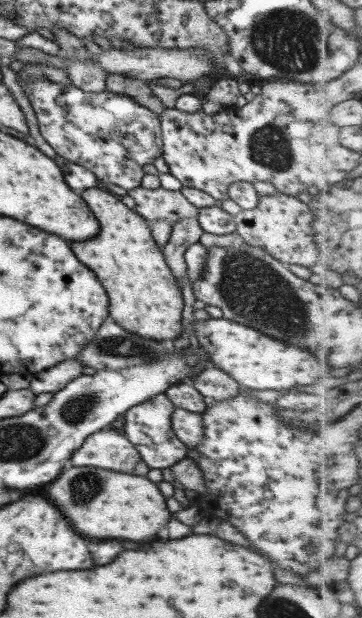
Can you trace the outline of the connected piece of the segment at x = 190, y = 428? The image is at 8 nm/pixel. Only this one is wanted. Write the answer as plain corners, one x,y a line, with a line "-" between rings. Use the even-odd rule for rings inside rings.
174,408
170,427
177,439
186,447
195,447
203,441
204,427
200,414

